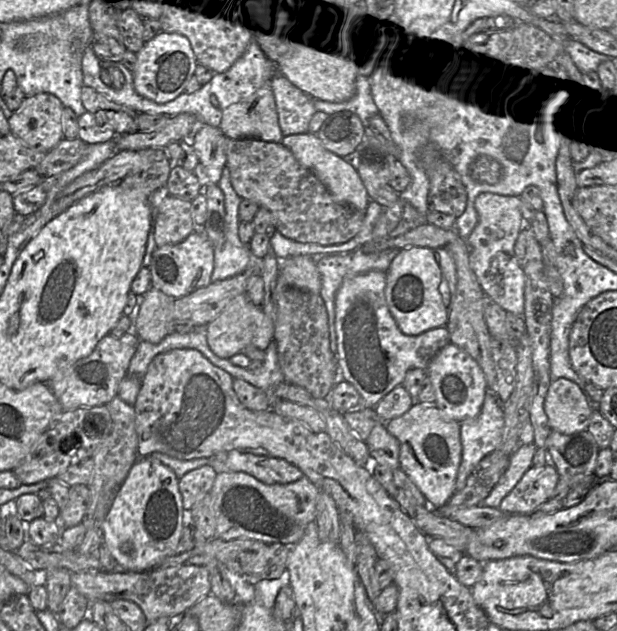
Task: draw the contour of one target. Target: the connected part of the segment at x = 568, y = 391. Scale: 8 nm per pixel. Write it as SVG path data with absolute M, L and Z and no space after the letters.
M565 378L551 381L544 402L551 430L572 435L588 429L592 407L585 393Z

